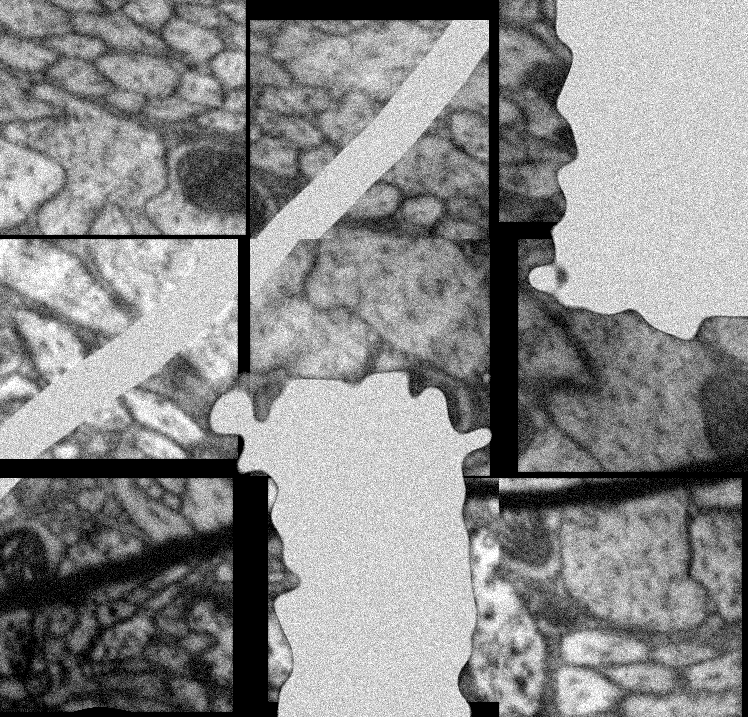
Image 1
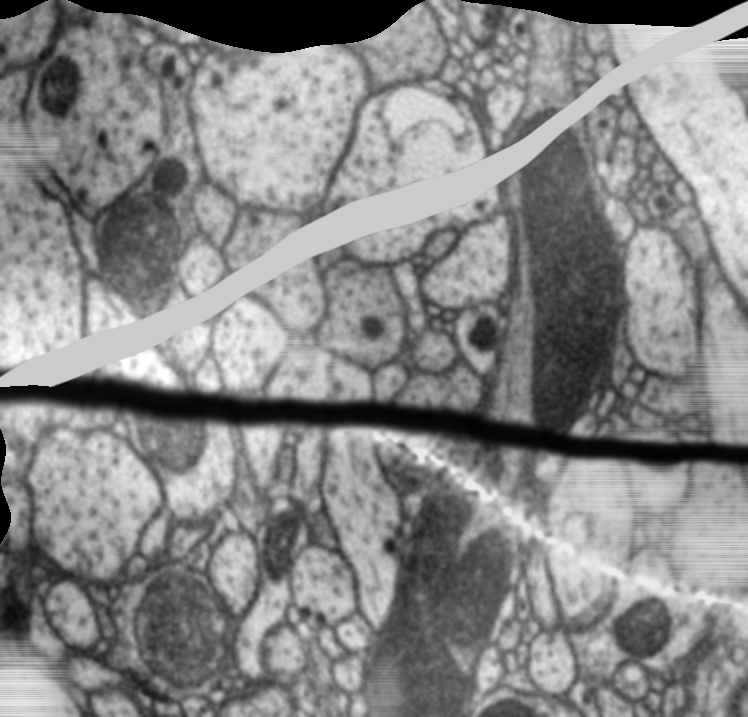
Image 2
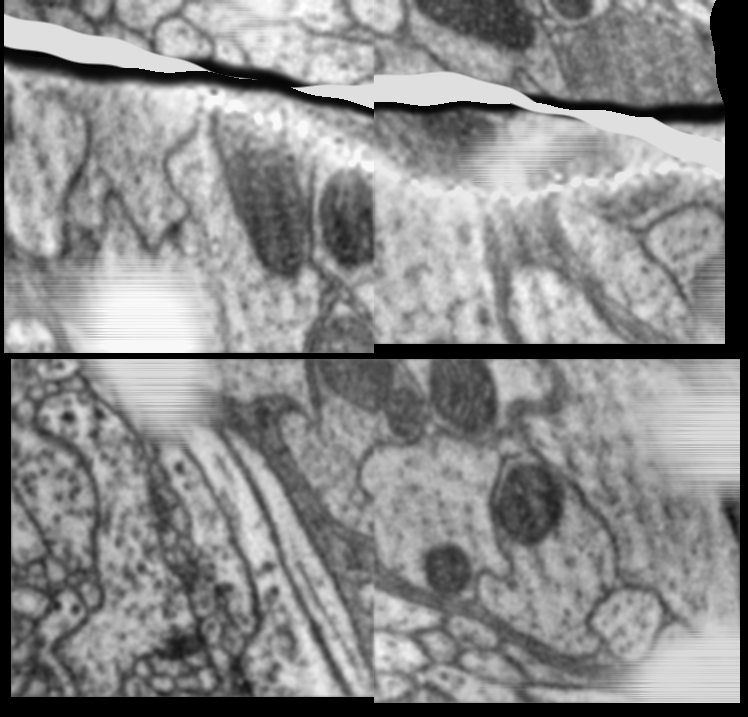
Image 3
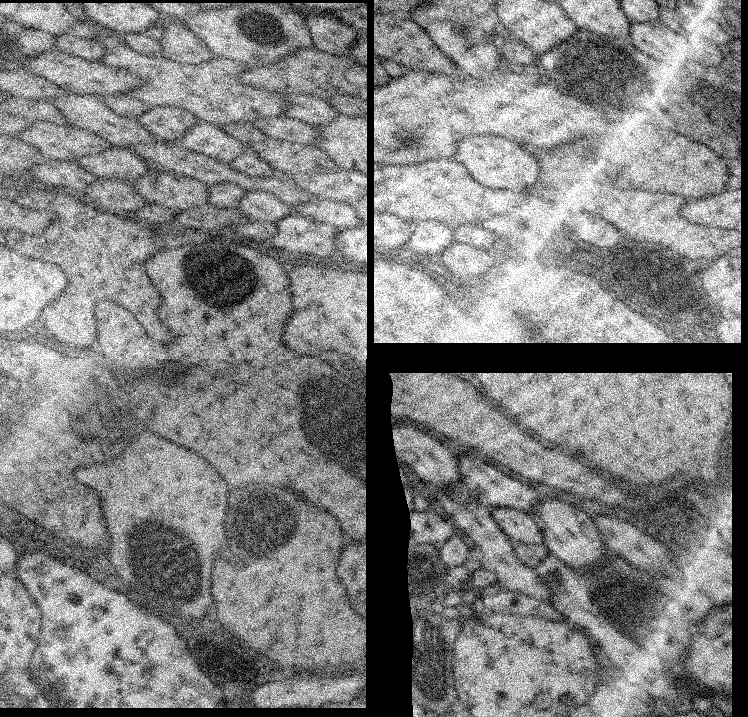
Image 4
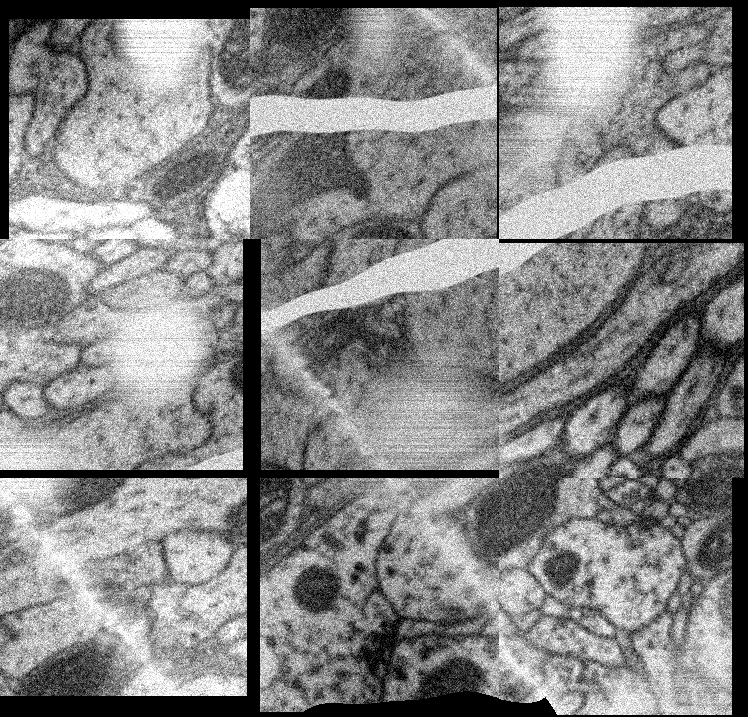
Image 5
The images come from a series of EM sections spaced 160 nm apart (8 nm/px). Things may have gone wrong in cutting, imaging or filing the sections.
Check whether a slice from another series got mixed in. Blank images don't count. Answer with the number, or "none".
2

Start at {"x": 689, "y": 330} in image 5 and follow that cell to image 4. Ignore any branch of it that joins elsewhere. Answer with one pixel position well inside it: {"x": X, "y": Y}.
{"x": 487, "y": 483}

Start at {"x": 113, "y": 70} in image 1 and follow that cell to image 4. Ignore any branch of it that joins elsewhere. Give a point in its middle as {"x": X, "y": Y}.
{"x": 180, "y": 193}

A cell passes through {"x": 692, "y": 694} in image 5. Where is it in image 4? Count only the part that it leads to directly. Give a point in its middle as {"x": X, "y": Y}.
{"x": 517, "y": 674}

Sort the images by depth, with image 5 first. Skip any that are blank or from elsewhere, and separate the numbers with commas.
5, 4, 1, 3

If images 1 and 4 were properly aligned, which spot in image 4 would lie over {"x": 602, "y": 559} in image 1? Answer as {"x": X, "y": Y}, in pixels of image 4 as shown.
{"x": 257, "y": 611}

